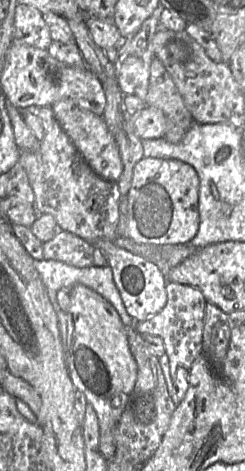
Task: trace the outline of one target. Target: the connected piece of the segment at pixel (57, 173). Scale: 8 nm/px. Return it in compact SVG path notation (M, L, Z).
M51 106L37 107L35 113L42 123L44 137L40 141L40 149L37 152L20 152L19 163L28 176L37 212L52 215L59 229L75 234L90 243L101 239L115 240L121 198L118 186L115 182L109 182L93 171L56 120Z

